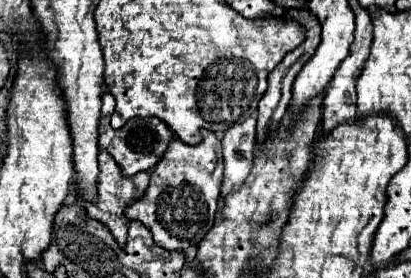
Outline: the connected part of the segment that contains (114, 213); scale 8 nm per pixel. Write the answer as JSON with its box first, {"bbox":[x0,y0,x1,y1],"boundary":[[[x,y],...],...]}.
{"bbox":[70,151,150,247],"boundary":[[[100,151],[98,161],[100,161],[100,173],[98,173],[98,181],[96,181],[98,199],[96,199],[96,201],[86,201],[86,199],[78,197],[78,177],[76,177],[76,173],[74,173],[72,183],[70,183],[70,193],[76,195],[76,203],[78,203],[80,207],[84,207],[84,211],[86,211],[92,219],[102,221],[102,223],[112,231],[112,235],[114,235],[114,239],[118,241],[118,245],[124,247],[124,245],[126,245],[126,235],[128,235],[128,219],[126,219],[126,215],[124,215],[124,209],[126,209],[126,205],[130,205],[134,199],[138,199],[138,197],[146,191],[148,181],[150,181],[150,175],[148,175],[146,171],[140,171],[140,173],[136,173],[136,175],[132,175],[132,177],[126,177],[126,175],[122,173],[122,169],[116,165],[116,161],[110,157],[108,151]]]}

